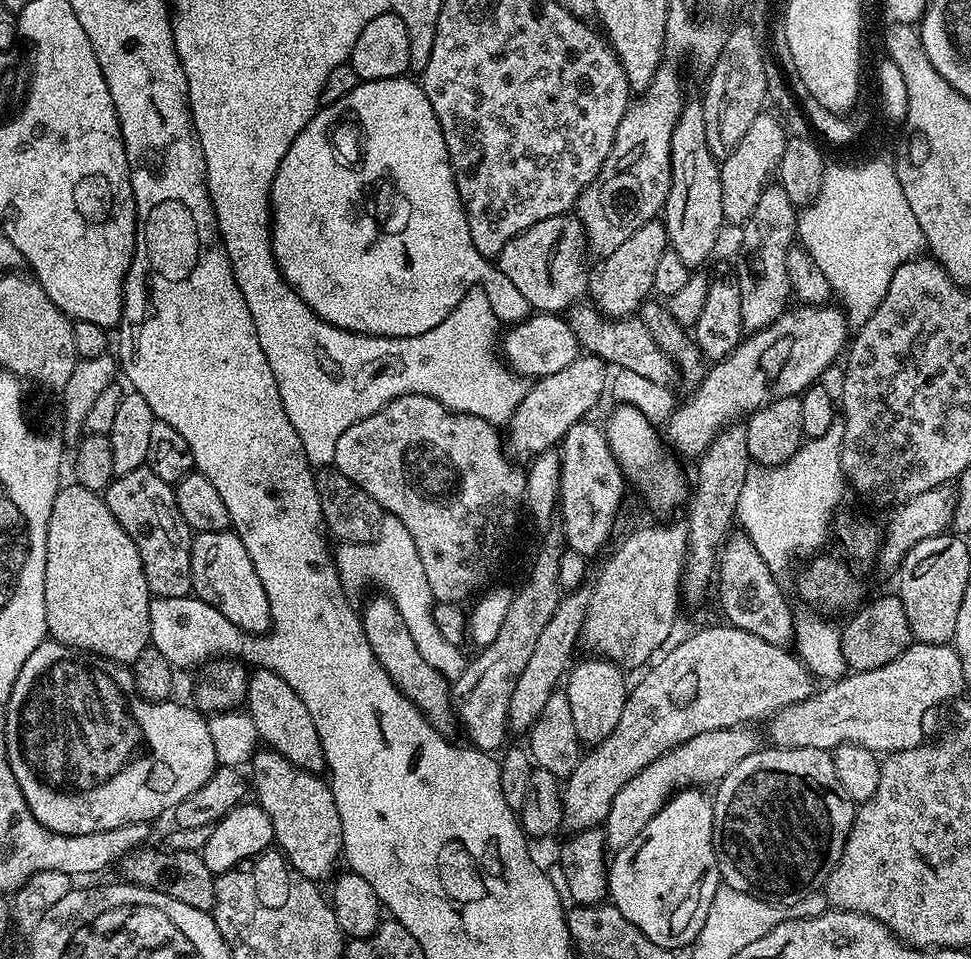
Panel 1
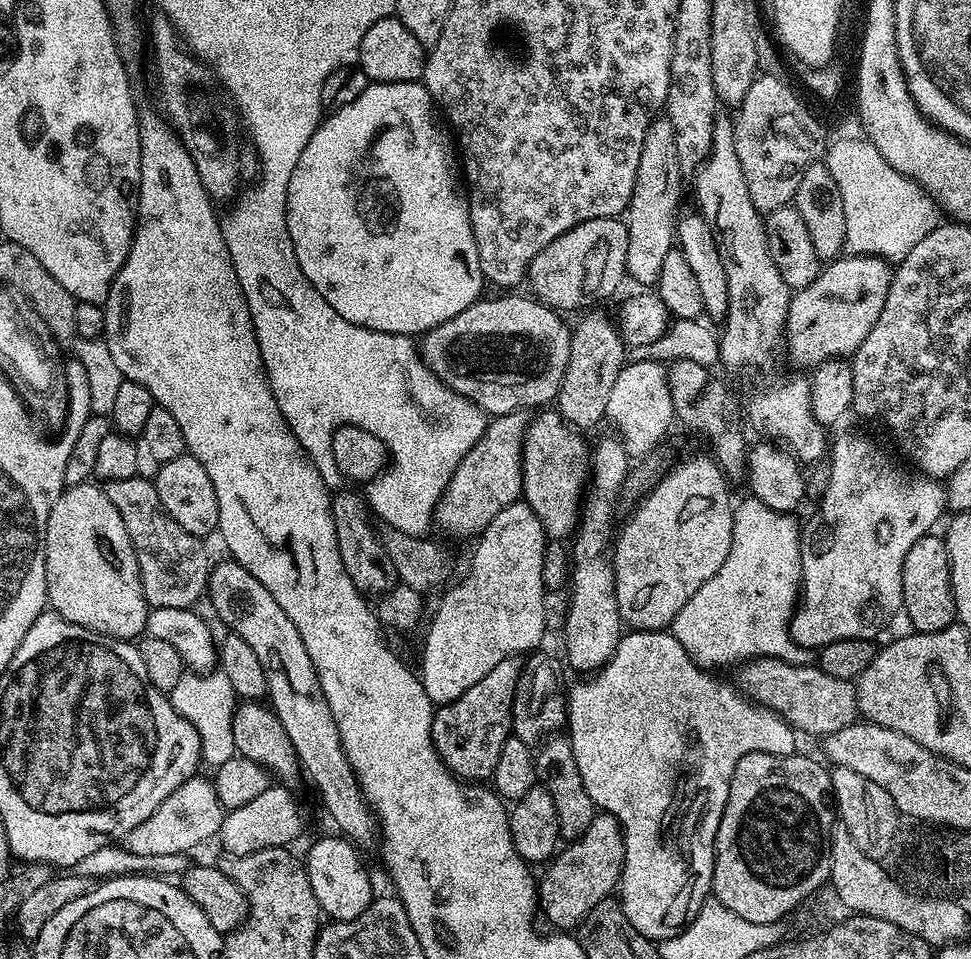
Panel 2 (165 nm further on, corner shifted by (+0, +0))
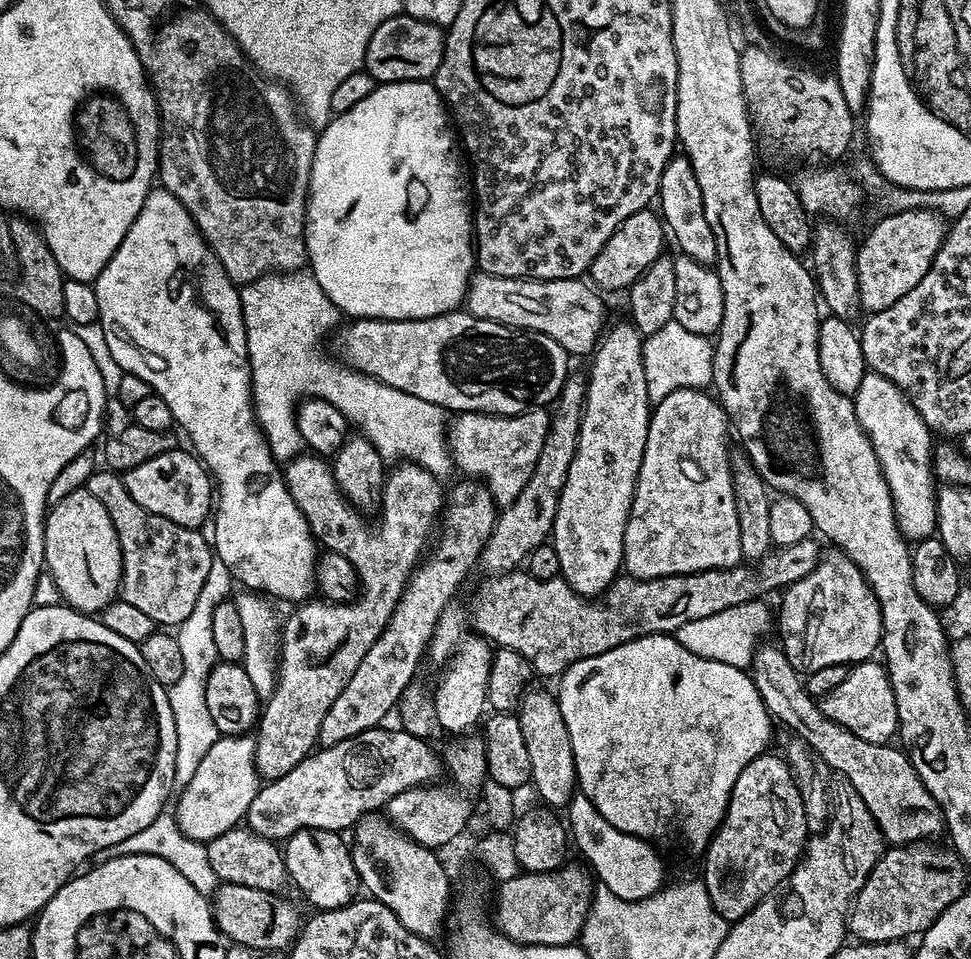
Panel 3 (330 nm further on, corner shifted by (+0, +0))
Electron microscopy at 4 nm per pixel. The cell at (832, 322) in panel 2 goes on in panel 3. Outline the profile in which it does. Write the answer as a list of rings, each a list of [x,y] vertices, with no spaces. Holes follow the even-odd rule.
[[[930,208],[881,215],[881,220],[859,241],[856,249],[856,277],[860,306],[865,313],[881,312],[902,294],[914,290],[930,268],[944,241],[945,217]]]

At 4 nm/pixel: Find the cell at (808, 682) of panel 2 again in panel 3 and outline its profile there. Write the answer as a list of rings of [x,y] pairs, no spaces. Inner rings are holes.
[[[879,659],[863,660],[849,667],[848,676],[819,701],[820,709],[838,726],[866,738],[866,742],[889,743],[898,732],[898,710],[887,667]]]

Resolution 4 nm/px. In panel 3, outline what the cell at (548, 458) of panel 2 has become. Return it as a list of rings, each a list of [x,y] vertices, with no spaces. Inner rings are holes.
[[[532,407],[526,412],[513,416],[491,416],[485,412],[462,412],[451,417],[446,428],[448,437],[448,454],[452,458],[453,465],[464,471],[463,475],[475,478],[487,488],[492,496],[492,501],[497,509],[509,508],[516,501],[522,486],[530,482],[534,474],[534,466],[538,462],[538,454],[542,454],[542,446],[546,442],[550,412],[547,407]]]

